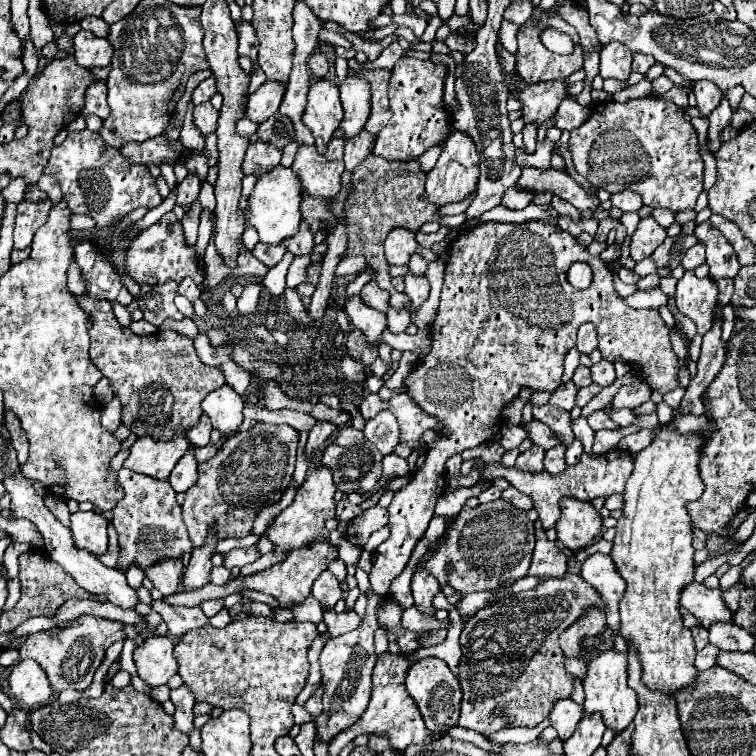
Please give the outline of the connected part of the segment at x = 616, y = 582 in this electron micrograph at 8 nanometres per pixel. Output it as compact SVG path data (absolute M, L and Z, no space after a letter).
M594 554L580 566L580 576L592 584L608 606L606 622L614 634L620 634L620 616L618 616L618 602L626 590L626 582L618 574L612 558L608 554Z

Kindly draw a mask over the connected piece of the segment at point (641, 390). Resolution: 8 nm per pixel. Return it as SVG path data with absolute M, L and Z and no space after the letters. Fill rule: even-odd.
M636 378L634 384L622 386L618 390L618 394L614 396L614 410L620 410L620 408L636 408L642 402L650 400L650 392L652 392L652 388L642 378Z

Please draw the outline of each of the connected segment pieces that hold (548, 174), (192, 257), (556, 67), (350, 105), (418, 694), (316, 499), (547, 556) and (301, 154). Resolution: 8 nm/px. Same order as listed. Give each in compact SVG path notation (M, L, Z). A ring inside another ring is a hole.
M522 168L522 176L516 182L518 188L528 188L534 192L552 192L570 204L574 204L578 210L598 210L600 200L596 196L596 188L584 190L568 172L560 170L536 170L536 168Z
M168 212L160 222L144 230L132 242L126 258L126 274L130 274L138 284L160 284L166 280L182 282L186 276L190 276L196 284L202 284L202 270L196 264L196 248L186 246L182 224L176 220L174 212Z
M520 26L516 72L520 74L520 78L524 78L524 82L548 82L568 78L572 72L582 68L582 60L584 58L578 42L572 56L560 56L550 50L544 50L538 28Z
M348 70L346 80L340 84L340 100L344 106L344 120L342 120L340 128L344 130L344 138L352 138L360 130L364 130L364 124L370 116L370 86L368 86L368 82L364 82L362 78L356 78L354 70Z
M424 658L416 664L412 664L412 668L406 674L406 690L414 698L418 710L426 722L426 728L430 732L448 732L450 728L456 726L458 714L460 714L462 692L460 692L460 683L456 680L456 676L450 672L450 668L442 660Z
M320 464L316 466L304 480L304 484L298 488L296 492L296 498L294 502L282 510L272 526L266 530L266 536L268 540L274 542L278 554L288 554L290 550L294 548L300 548L300 546L306 546L310 542L314 542L320 534L320 530L324 528L324 522L328 518L334 518L334 512L336 512L336 500L334 500L334 494L336 494L336 484L332 480L332 470L328 470L328 466Z
M536 522L536 548L532 556L532 564L528 570L528 576L536 576L538 580L548 578L564 578L568 570L568 558L560 552L556 542L550 542L546 538L546 530Z
M334 138L328 144L328 152L322 156L314 146L300 146L294 166L302 186L310 196L334 198L340 190L340 174L344 170L342 162L344 140Z

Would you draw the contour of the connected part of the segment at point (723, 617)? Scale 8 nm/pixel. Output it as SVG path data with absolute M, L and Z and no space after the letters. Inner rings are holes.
M690 582L688 586L684 586L680 594L680 606L694 614L704 628L710 628L712 622L732 620L730 610L722 602L720 590L710 590L698 582Z

